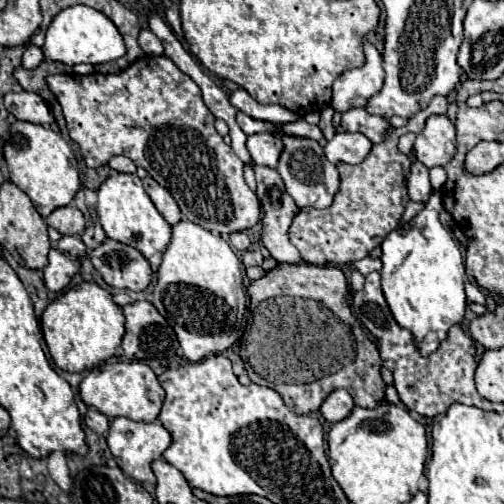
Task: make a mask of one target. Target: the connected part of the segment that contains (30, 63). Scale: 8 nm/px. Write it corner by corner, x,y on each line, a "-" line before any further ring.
29,43
29,45
25,47
25,53
23,53
23,67
25,67
25,69
33,69
33,67
37,67
41,61
43,61
43,51
41,51
37,45

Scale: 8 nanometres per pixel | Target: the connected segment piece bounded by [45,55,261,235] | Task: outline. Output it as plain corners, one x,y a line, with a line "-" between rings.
165,55
143,57
125,71
113,75
71,73
49,75
45,81
63,109
69,137
81,147
87,167
97,169
107,165
115,155
129,157
137,167
143,167
161,187
173,195
185,219
209,231
217,231
219,235
245,231
259,223
259,203
243,179
243,161
229,145
225,145
223,137
217,133
215,117
205,107
201,89
185,73
177,71
177,65
171,59
165,59

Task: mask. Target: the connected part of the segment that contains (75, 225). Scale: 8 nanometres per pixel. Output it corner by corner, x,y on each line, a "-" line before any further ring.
65,205
55,209
45,223
53,229
57,229
61,235
81,235
85,231
85,217
75,205

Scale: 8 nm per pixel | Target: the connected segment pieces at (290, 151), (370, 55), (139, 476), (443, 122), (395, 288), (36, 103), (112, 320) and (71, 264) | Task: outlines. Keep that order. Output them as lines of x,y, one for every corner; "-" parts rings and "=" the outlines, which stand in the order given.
277,133
277,137
283,141
283,153
279,157
277,171
279,171
281,179
285,181
287,193
293,197
297,207
299,209
329,207
335,191
339,189
339,173
337,173
337,167
327,161
323,147
317,141
305,139
305,137
291,137
291,135
283,135
283,133
=
369,43
365,47
365,63
355,69
343,71
333,83
331,105
335,111
349,111
353,107
363,107
369,97
377,95
383,87
385,71
381,67
381,53
=
115,417
111,421
111,425
109,425
107,445
109,445
111,455
115,457
117,465
121,467
121,471
125,475
129,475
131,479
135,479
139,483
155,485
157,479
155,479
153,471
151,471
151,463
155,459
159,459
163,455
163,451
171,445
171,435
169,435
169,431
159,421
137,423
137,421
131,421
127,417
=
431,115
425,123
425,129
415,139
415,157
427,167
445,165
453,159
457,151
455,125
447,115
=
439,191
431,195
423,211
419,211
403,229
391,231
383,243
381,285
395,321
415,335
423,355
433,353
439,341
447,337
451,325
461,323
465,315
465,263
451,231
439,223
441,211
=
29,91
7,93
5,95
5,109
11,115
15,115
15,119
29,121
29,123
51,125
55,121
47,103
37,93
29,93
=
81,283
47,305
41,315
41,331
53,363
63,371
81,373
115,355
125,335
125,317
121,307
113,303
109,291
97,283
=
51,249
49,263
43,269
43,283
49,291
63,291
77,271
79,271
79,261
69,259
57,249

